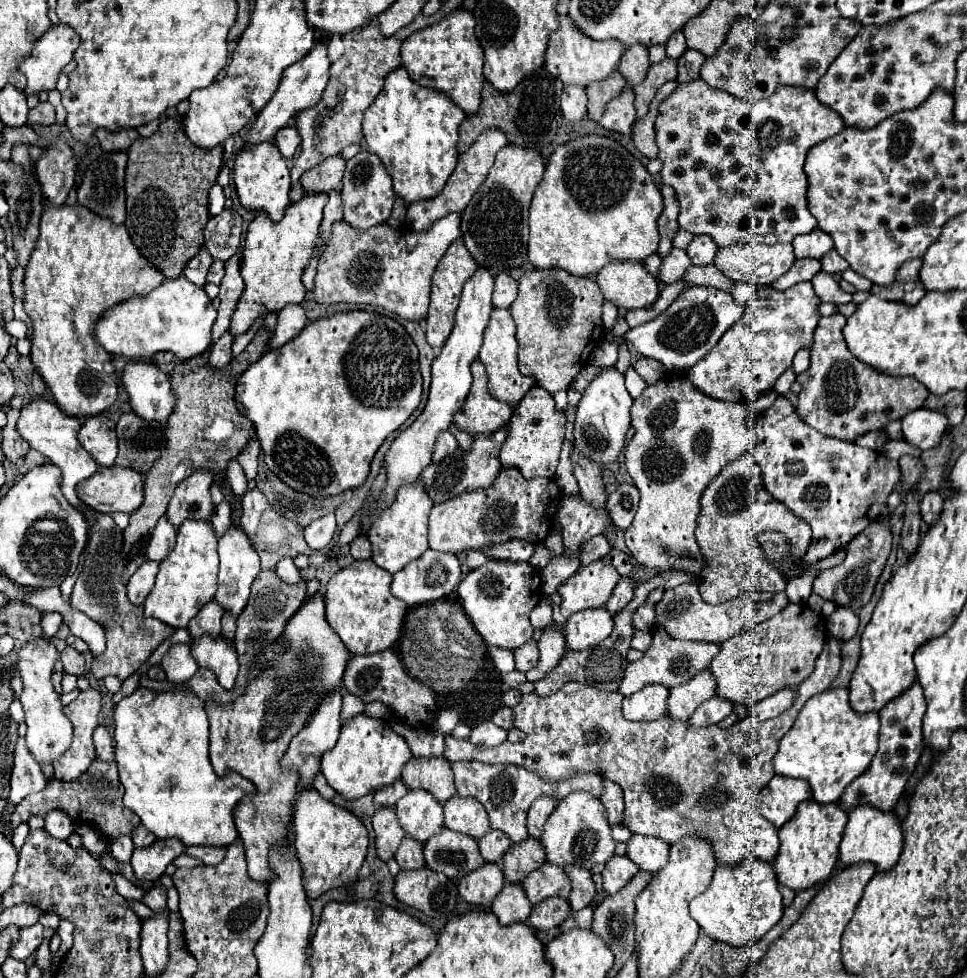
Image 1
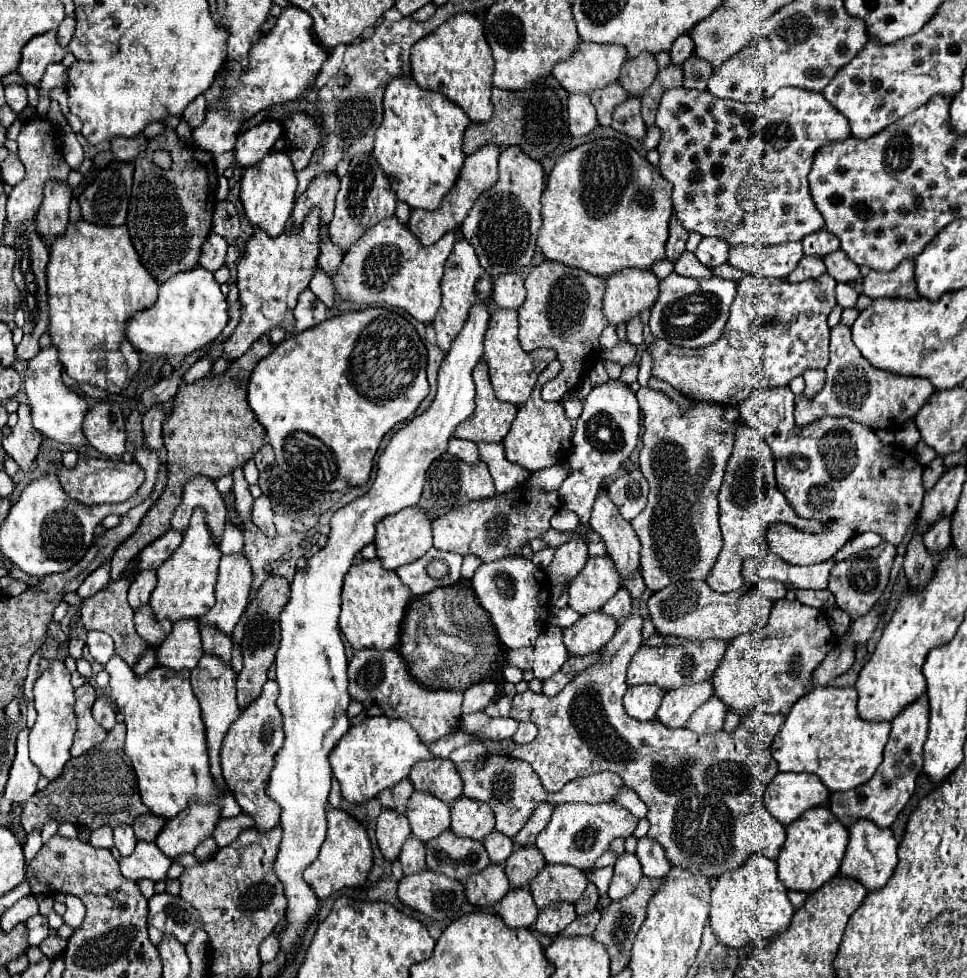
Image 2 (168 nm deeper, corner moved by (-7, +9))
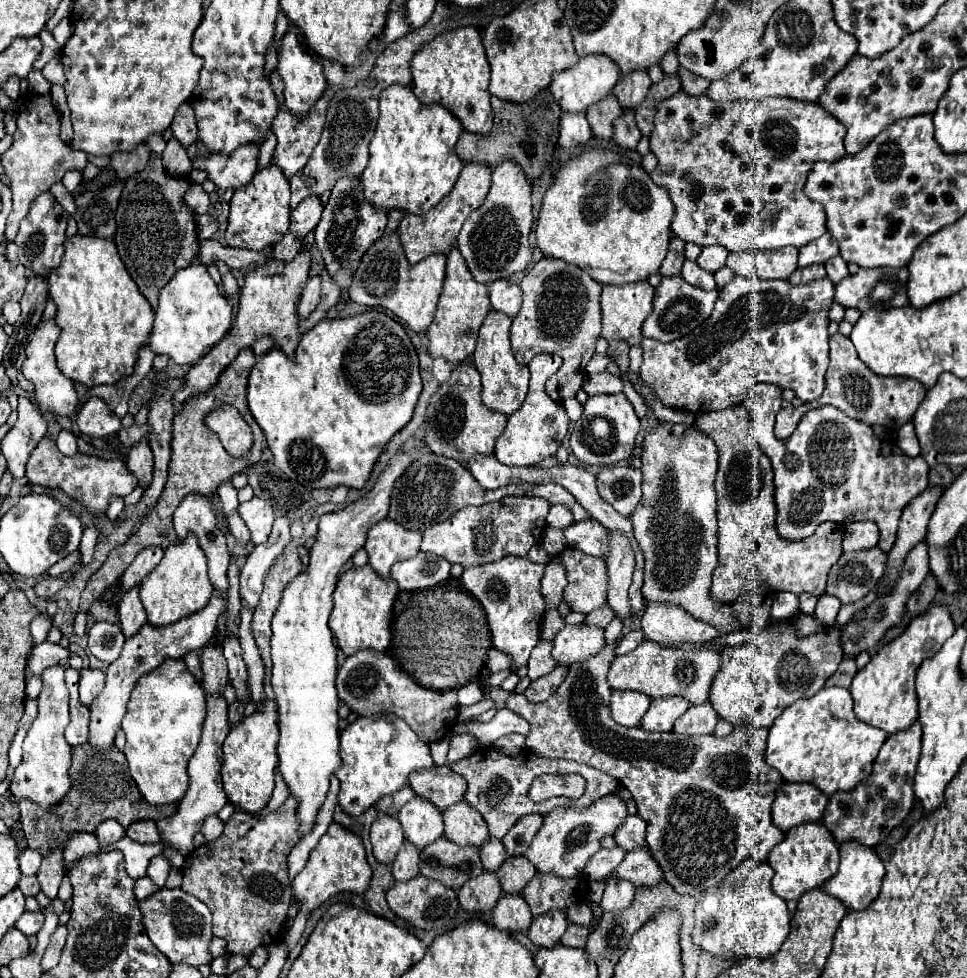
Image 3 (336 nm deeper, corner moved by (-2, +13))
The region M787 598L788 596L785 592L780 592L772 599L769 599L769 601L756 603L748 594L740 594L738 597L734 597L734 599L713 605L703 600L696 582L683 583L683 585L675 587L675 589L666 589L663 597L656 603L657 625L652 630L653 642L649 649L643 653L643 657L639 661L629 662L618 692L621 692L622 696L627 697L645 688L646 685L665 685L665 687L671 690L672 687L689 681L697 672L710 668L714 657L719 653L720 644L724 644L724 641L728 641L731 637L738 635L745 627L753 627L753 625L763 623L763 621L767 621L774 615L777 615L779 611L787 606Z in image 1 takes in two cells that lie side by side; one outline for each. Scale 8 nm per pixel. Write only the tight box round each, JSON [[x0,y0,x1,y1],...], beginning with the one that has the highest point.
[[656,582,788,644],[618,626,720,697]]

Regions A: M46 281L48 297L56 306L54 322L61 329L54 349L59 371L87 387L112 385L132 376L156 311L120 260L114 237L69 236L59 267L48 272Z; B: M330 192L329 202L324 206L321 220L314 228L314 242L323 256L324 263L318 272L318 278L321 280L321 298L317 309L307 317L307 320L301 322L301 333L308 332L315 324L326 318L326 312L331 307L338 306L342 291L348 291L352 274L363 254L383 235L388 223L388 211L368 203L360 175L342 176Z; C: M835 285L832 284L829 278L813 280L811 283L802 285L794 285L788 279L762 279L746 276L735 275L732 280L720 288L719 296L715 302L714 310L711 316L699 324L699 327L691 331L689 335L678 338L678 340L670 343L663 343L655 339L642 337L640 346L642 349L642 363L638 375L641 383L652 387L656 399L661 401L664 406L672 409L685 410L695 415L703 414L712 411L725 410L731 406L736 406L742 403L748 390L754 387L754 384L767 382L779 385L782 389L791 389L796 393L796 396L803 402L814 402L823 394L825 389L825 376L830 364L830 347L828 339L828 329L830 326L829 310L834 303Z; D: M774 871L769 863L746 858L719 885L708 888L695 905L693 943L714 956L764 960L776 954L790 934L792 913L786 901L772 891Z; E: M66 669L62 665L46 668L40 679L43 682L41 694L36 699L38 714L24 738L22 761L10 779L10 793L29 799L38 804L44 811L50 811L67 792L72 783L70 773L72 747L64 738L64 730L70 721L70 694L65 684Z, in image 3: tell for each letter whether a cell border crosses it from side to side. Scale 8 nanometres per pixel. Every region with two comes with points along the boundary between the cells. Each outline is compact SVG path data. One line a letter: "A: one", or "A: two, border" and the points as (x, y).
A: one
B: two, border (323, 265), (331, 277), (342, 290)
C: one
D: one
E: one

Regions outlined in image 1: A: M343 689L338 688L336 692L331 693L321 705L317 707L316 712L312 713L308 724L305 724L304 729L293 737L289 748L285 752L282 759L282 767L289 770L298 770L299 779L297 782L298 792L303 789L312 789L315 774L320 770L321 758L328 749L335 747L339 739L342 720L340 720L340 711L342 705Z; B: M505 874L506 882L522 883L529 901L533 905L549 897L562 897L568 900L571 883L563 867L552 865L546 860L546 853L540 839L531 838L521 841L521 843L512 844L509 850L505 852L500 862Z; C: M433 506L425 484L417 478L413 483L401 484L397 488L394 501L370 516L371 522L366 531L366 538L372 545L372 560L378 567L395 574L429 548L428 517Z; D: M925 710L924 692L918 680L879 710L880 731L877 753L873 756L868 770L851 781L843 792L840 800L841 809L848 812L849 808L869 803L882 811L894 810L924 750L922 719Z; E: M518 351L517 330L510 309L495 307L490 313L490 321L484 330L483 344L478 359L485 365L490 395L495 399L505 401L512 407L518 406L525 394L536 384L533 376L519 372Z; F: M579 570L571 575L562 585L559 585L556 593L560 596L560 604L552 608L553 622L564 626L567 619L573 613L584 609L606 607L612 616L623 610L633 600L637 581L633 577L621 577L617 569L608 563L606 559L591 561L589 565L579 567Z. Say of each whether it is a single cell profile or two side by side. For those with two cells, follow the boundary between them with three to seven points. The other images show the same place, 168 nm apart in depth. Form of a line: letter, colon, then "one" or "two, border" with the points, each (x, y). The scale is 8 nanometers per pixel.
A: one
B: two, border (545, 860), (533, 869), (522, 882)
C: one
D: one
E: one
F: two, border (620, 576), (612, 591), (604, 606)

